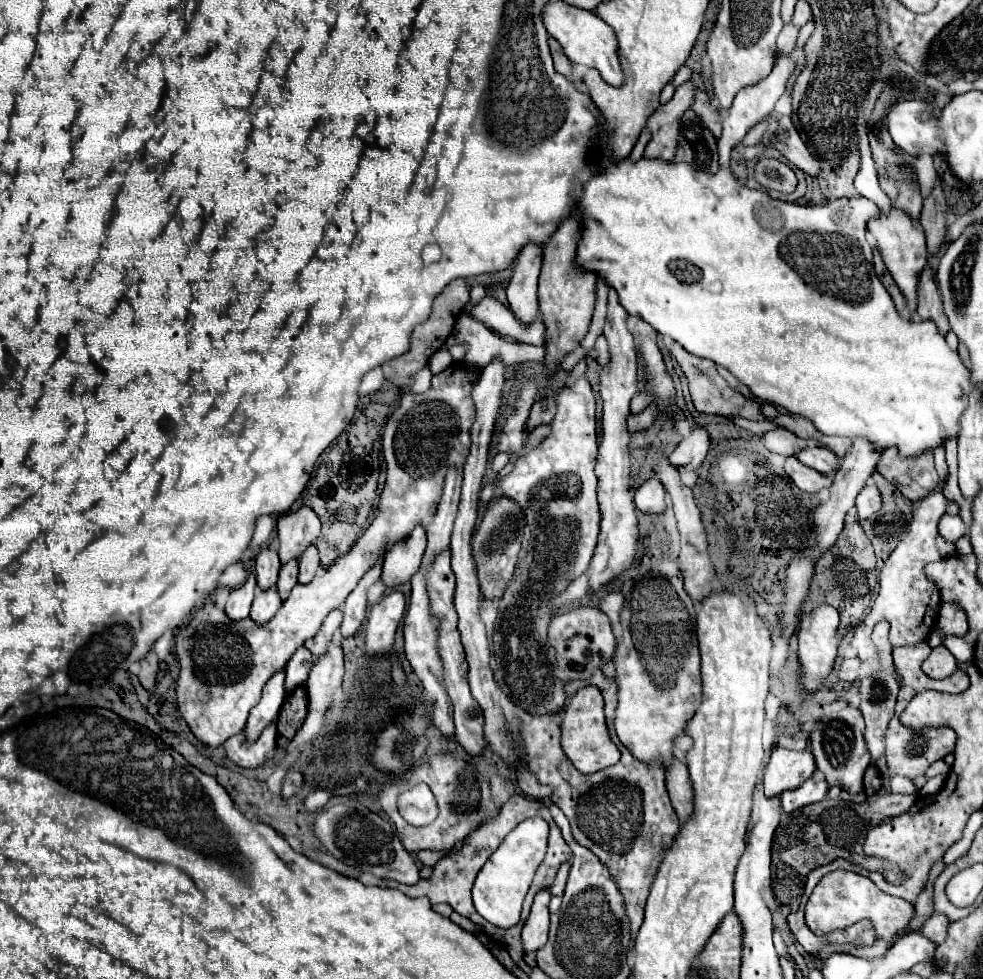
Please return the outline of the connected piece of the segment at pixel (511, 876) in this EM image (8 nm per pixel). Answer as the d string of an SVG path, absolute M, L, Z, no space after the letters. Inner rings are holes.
M528 818L522 824L518 824L504 838L504 842L498 846L498 850L488 858L488 862L478 872L474 888L472 888L474 908L484 920L488 920L490 924L494 924L498 928L512 928L518 924L524 896L532 884L536 868L540 866L540 862L546 854L546 842L548 842L546 820Z

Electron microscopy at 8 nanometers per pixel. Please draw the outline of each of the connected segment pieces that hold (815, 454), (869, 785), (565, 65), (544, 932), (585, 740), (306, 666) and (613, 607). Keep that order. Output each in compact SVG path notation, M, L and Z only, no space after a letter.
M810 446L806 450L802 450L802 454L796 456L802 464L818 470L820 474L832 476L836 474L836 470L840 468L840 458L828 450L828 448L818 448L818 446Z
M870 766L870 768L866 770L866 774L864 774L864 792L866 792L866 796L868 796L868 798L874 796L874 794L880 790L880 786L882 786L880 772L876 770L876 766Z
M550 38L550 50L552 50L556 72L560 72L562 76L570 78L570 74L572 74L572 62L568 60L568 56L562 52L562 46L554 38Z
M544 888L536 894L534 898L534 904L532 904L532 910L530 910L530 916L528 920L524 922L524 928L522 928L522 944L524 944L524 950L526 954L534 954L536 950L540 950L546 940L548 940L548 902L550 902L550 890Z
M586 686L576 692L570 704L564 708L564 722L562 722L562 748L572 764L578 764L582 774L592 774L604 770L620 760L620 752L616 744L610 740L608 726L604 720L604 702L600 690L594 686Z
M304 646L298 648L294 658L290 658L290 662L286 664L286 694L290 694L294 688L306 684L312 664L314 664L314 656Z
M608 592L602 602L600 602L600 610L608 614L612 628L616 634L620 634L620 610L622 610L622 594L620 592Z

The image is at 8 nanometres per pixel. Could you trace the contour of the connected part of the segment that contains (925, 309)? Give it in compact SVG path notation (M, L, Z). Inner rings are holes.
M924 266L922 274L918 278L918 310L916 310L916 314L920 316L920 320L936 322L942 336L946 336L946 332L950 330L948 318L942 312L940 292L938 292L934 272L932 272L930 266Z

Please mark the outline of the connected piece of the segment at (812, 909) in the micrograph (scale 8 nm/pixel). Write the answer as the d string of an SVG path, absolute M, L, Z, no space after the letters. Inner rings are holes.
M836 870L826 874L818 882L806 904L806 924L818 936L868 919L872 920L878 936L884 938L888 944L892 944L896 932L906 928L906 924L914 918L914 914L916 914L914 906L908 904L906 900L888 896L870 878L846 870Z

